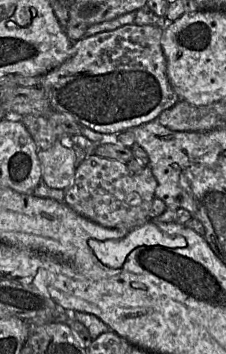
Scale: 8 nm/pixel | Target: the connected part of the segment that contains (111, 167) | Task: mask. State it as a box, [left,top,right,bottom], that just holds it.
[64,154,157,229]

